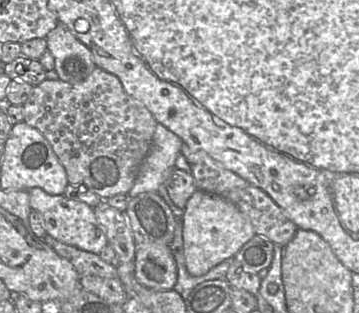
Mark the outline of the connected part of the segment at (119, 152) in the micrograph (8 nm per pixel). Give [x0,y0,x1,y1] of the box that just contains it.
[23,67,158,200]

